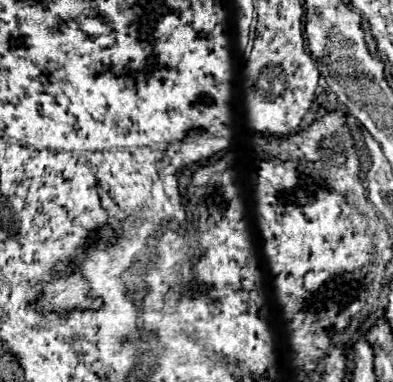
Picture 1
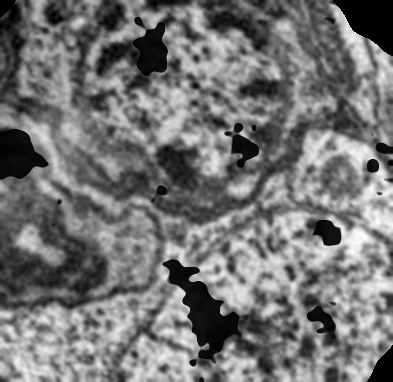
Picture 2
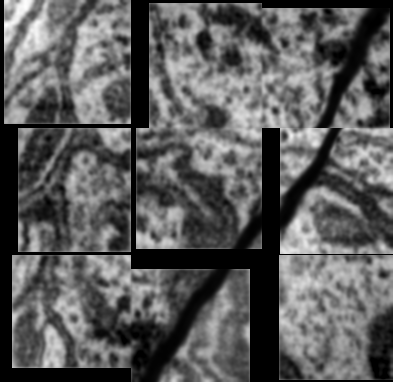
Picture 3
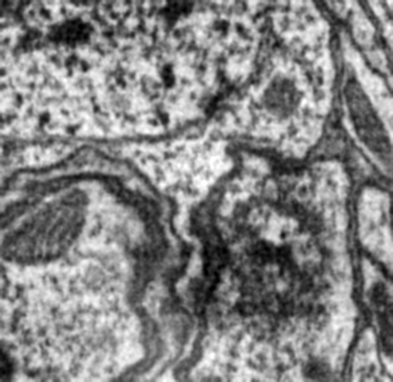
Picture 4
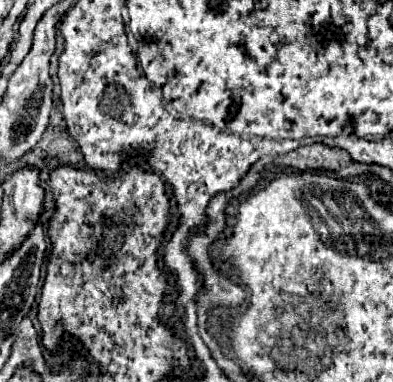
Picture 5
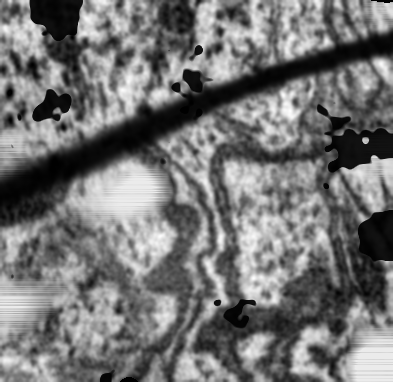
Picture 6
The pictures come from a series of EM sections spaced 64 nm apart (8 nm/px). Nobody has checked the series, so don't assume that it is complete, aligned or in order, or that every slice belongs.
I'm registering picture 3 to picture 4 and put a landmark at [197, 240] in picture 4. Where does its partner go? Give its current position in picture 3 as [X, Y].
[218, 244]

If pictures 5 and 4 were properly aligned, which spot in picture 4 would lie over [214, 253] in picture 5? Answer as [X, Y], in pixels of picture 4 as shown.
[178, 253]

